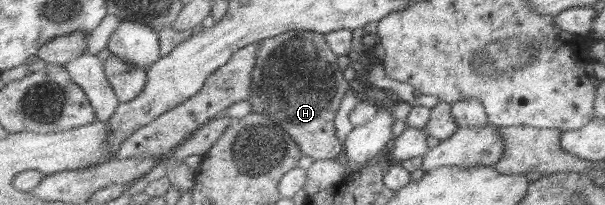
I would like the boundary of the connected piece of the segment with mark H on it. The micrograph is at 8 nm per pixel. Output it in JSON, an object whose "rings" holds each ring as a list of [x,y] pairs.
{"rings":[[[289,30],[288,32],[275,36],[274,38],[262,40],[260,44],[261,47],[258,53],[256,68],[253,72],[253,94],[252,99],[250,99],[253,103],[254,112],[265,115],[267,118],[274,120],[274,122],[282,127],[282,129],[292,135],[293,138],[297,140],[304,157],[310,157],[314,162],[340,159],[345,152],[345,147],[342,141],[336,138],[334,115],[338,112],[340,104],[342,104],[344,94],[350,90],[350,82],[344,79],[344,72],[342,68],[338,66],[338,55],[332,50],[329,42],[327,42],[325,33],[320,33],[314,30],[306,30],[304,32],[302,30]]]}

